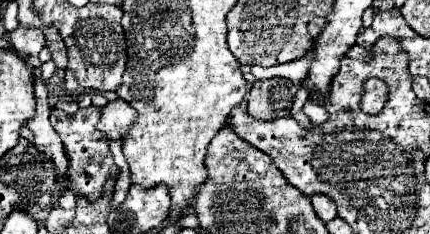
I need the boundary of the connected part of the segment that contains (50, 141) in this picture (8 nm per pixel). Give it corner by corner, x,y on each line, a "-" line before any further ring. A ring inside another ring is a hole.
39,75
35,77
33,89
35,89
36,103
35,117
27,123
27,127
35,135
35,145
41,149
41,153
45,153
47,157
53,159
55,171
61,173
61,169
67,167
67,157
65,157
65,151
63,151
63,143
61,143
59,133
49,123
49,113
51,113
49,91
47,91
45,81

